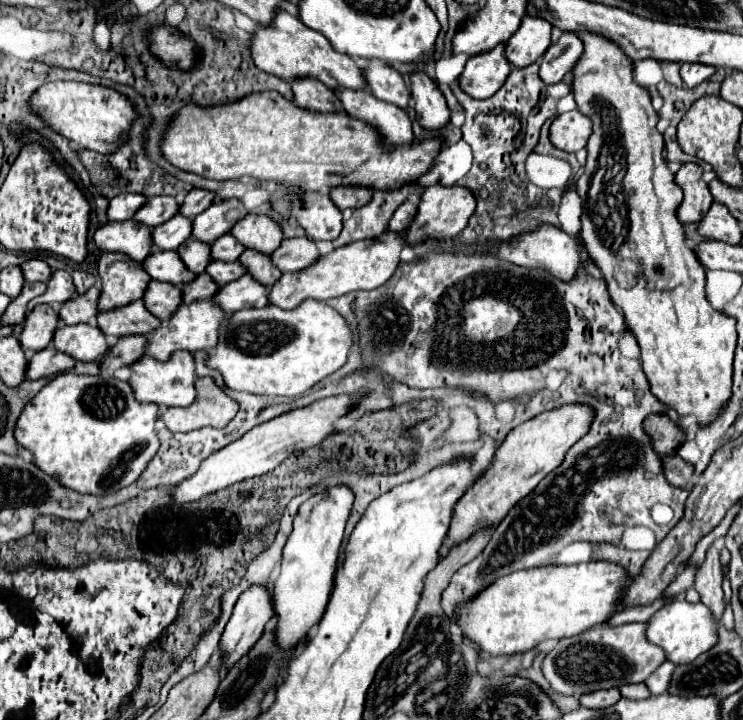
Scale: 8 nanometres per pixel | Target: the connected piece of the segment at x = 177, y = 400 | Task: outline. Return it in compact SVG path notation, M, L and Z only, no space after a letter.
M174 352L174 356L166 362L144 356L130 368L134 370L130 384L134 388L136 400L140 400L140 402L154 402L160 406L186 408L196 400L196 386L194 386L196 372L194 372L194 356L190 352Z

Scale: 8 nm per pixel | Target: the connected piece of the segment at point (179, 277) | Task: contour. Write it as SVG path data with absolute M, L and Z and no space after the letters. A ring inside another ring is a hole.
M160 250L152 252L152 256L148 256L148 260L144 260L144 268L154 280L170 282L176 286L188 284L188 282L196 280L196 276L198 276L186 268L186 264L180 260L178 252L160 252Z

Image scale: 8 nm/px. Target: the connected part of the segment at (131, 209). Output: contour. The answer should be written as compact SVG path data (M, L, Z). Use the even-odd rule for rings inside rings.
M118 194L116 198L110 200L110 208L108 208L108 218L110 220L130 220L144 204L148 202L148 198L144 194Z

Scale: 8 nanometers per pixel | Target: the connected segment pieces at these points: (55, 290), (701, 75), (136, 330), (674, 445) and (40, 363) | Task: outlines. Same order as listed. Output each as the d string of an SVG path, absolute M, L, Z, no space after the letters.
M56 270L52 274L52 280L48 282L48 292L44 292L44 296L38 296L36 300L32 300L32 304L28 304L28 310L32 310L38 304L64 304L70 298L76 296L76 286L72 282L72 276L64 270Z
M682 64L682 68L680 68L680 76L682 76L682 80L684 80L684 84L686 84L688 88L702 84L702 82L708 80L714 72L716 72L716 68L706 66L706 64Z
M144 302L128 304L128 308L116 308L112 312L100 312L98 328L106 332L106 336L132 336L132 334L150 334L160 326L160 320L152 316Z
M666 412L660 416L650 416L648 422L644 422L644 428L648 428L648 434L652 436L654 448L662 456L676 454L680 444L686 440L684 432L674 424L674 420Z
M48 346L44 352L36 352L28 364L26 376L30 380L46 378L46 376L56 376L62 372L72 370L76 360L64 352L58 352L54 346Z

